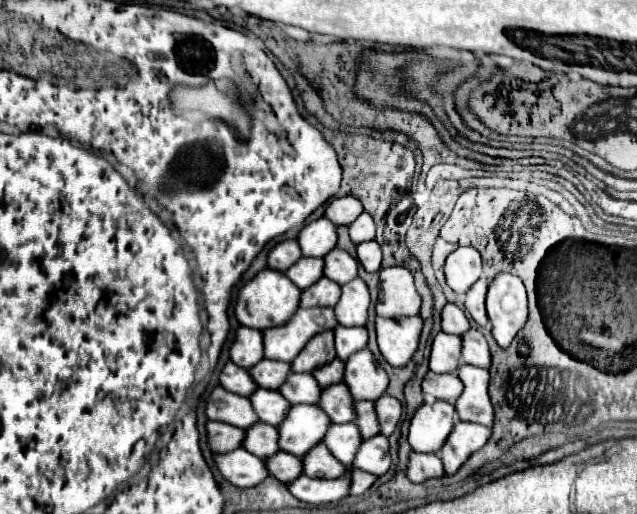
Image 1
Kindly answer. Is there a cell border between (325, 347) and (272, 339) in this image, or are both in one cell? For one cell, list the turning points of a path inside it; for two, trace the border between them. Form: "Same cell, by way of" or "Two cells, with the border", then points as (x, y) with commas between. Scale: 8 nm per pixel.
Two cells, with the border (289, 362), (294, 362), (297, 354), (303, 350), (307, 342), (311, 341), (311, 338), (315, 337), (315, 334), (323, 333), (323, 330), (334, 329)

